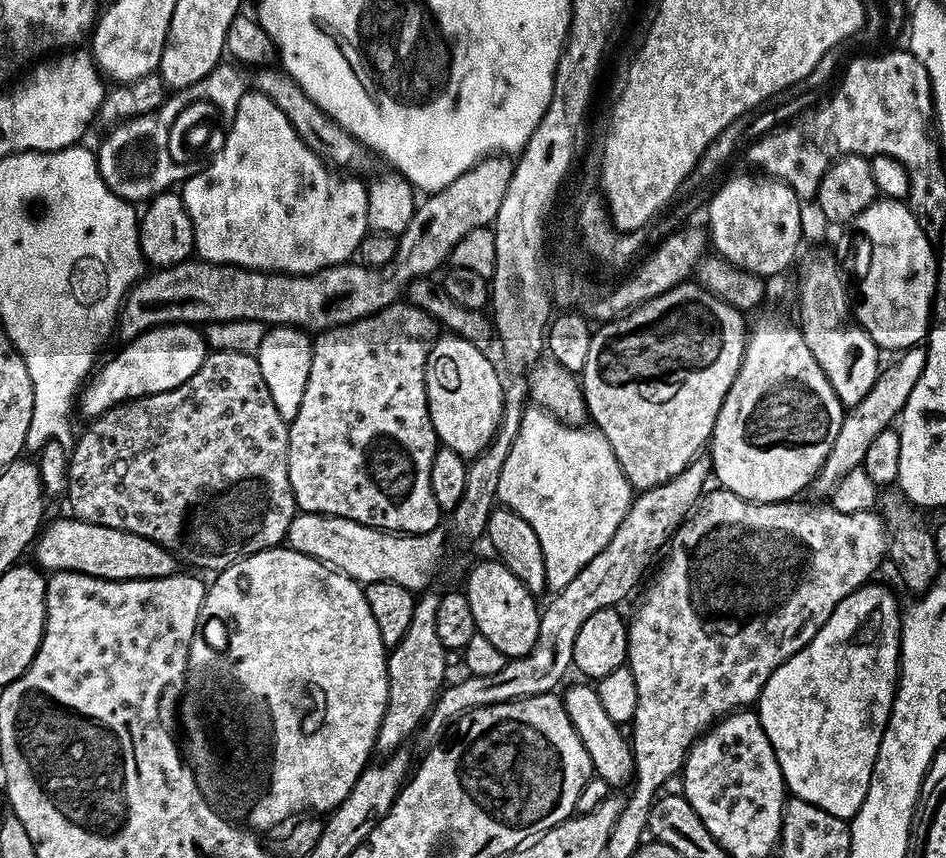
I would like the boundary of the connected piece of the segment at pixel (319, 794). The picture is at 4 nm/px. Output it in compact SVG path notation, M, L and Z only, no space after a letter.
M287 546L267 548L258 554L247 556L238 562L221 567L217 572L220 573L217 574L216 581L207 585L202 612L207 615L219 614L220 617L225 617L230 621L234 654L238 654L241 658L238 671L250 674L254 686L259 686L267 694L276 719L278 739L276 739L275 787L272 788L271 797L267 799L266 806L258 819L265 826L271 826L271 824L280 823L283 825L285 821L297 814L331 813L332 809L344 801L346 794L350 794L354 782L358 782L362 770L368 767L370 763L368 755L373 755L376 735L380 729L388 701L388 658L382 642L382 634L378 634L378 626L374 623L374 614L370 614L370 606L366 606L363 587L357 581L351 580L346 573L329 568L320 560L296 552Z

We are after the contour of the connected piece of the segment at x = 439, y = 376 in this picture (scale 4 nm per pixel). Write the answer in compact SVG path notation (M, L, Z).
M444 334L433 344L424 367L426 398L437 441L459 456L471 458L494 438L502 418L501 373L468 340Z

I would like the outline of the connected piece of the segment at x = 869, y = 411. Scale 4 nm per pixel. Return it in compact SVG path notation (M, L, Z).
M924 346L905 348L897 356L900 357L889 368L888 365L881 367L880 377L874 382L874 386L870 386L870 394L866 394L866 398L862 398L862 402L858 402L854 407L845 411L844 421L838 430L838 438L816 479L812 481L811 491L831 494L836 489L836 483L843 476L850 470L863 465L870 442L874 442L874 438L878 438L878 434L889 431L893 427L894 421L904 411L906 398L910 398L910 390L914 390L918 378L922 378L928 350Z

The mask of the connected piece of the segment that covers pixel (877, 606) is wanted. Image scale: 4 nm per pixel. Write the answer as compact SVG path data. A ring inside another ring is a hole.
M866 583L842 598L818 634L770 674L758 701L762 730L766 730L766 738L770 738L770 746L778 758L785 789L795 799L810 802L826 810L826 814L847 821L858 814L870 790L870 778L900 679L902 608L896 605L896 596L890 589L876 583Z

